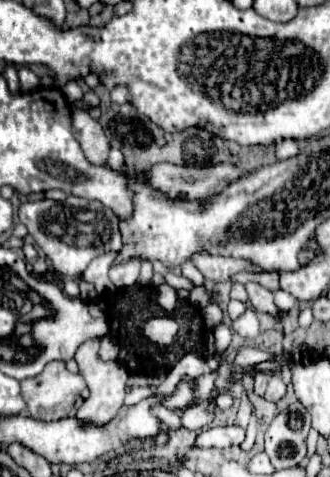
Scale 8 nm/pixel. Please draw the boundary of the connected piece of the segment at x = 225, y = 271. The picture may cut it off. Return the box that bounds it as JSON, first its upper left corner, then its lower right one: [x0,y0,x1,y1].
[193,253,259,281]

